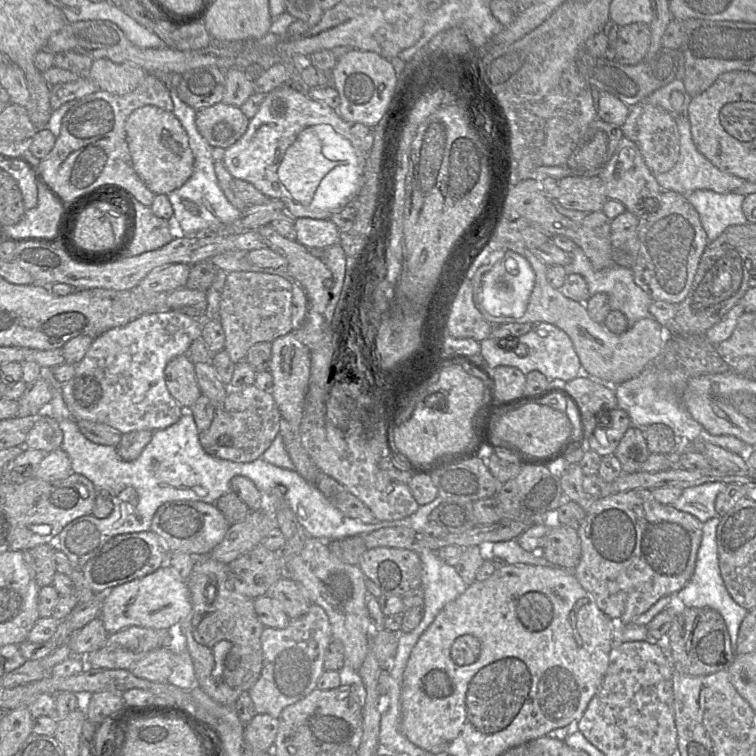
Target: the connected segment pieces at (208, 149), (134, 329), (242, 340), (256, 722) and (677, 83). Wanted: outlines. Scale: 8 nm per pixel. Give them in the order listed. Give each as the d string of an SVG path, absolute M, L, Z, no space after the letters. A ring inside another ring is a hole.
M170 76L170 96L173 101L172 113L177 117L177 119L180 121L181 125L185 129L189 138L190 147L194 157L194 168L190 178L180 188L175 189L174 191L167 194L167 197L173 207L173 224L176 227L177 232L179 232L181 235L200 235L205 233L221 232L222 229L225 229L226 226L229 226L235 220L237 220L241 216L242 211L234 207L229 202L224 192L222 191L215 173L215 165L214 165L215 161L212 158L213 147L199 133L196 126L196 115L198 111L188 106L180 99L178 93L175 92L174 86L171 82L171 76ZM189 203L196 204L197 214L193 214L187 210L186 205Z
M168 310L157 313L144 314L128 324L112 328L98 337L94 338L89 349L82 360L75 365L75 372L73 377L61 386L61 392L63 400L69 409L72 417L75 420L86 420L89 422L105 424L118 430L121 434L126 434L133 431L139 430L161 430L165 429L172 424L176 423L184 413L184 409L178 404L178 402L169 393L164 377L164 370L167 363L174 357L180 355L186 355L191 343L201 337L202 335L203 320L192 318L178 310Z
M235 271L226 275L221 294L219 320L225 333L224 350L236 364L244 360L250 347L259 342L273 342L280 336L293 332L291 322L293 280L280 275L263 272Z
M256 714L244 727L244 744L264 752L273 751L278 728L278 718L269 714Z
M674 79L669 84L654 91L645 99L644 103L659 106L666 110L675 119L680 133L680 154L678 161L669 171L653 175L662 191L677 191L683 195L695 190L711 190L720 194L733 192L743 186L746 180L721 171L697 150L692 138L688 117L688 106L691 99L692 97L687 92L684 82L681 79ZM673 91L679 91L684 96L684 103L681 109L676 109L672 106L670 97Z

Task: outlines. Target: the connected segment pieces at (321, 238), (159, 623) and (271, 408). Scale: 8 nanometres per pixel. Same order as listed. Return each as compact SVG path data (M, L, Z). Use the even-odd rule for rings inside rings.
M296 218L296 240L308 249L326 249L339 243L340 232L330 219Z
M166 563L151 574L118 585L104 594L100 617L109 635L132 626L176 630L191 610L187 581L181 579Z
M255 384L243 389L229 389L223 404L216 408L210 427L199 433L199 441L203 449L211 456L232 462L252 462L269 448L280 433L281 415L270 392L260 390Z

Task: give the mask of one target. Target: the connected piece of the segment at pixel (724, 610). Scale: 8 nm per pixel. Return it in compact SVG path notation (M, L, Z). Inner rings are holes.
M716 516L707 522L703 523L702 540L699 547L697 561L694 573L690 581L677 592L678 599L683 603L686 608L703 608L709 607L718 611L723 617L727 626L730 639L731 648L735 653L737 646L737 638L740 625L748 613L748 610L739 606L727 591L718 564L718 548L716 540L716 531L720 522L720 517Z

